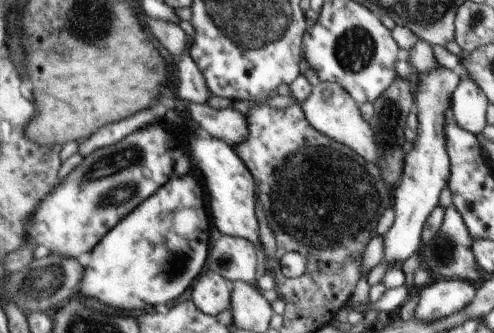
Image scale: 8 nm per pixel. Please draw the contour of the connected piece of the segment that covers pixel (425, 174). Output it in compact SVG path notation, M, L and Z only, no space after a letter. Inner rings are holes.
M443 66L426 74L420 74L414 107L417 110L419 123L418 135L413 143L414 148L405 154L401 182L392 189L393 206L395 213L394 224L382 236L384 241L384 258L386 272L381 284L386 289L397 288L405 284L405 274L402 264L423 247L421 238L424 224L428 216L439 206L439 197L447 186L451 174L449 157L445 146L443 128L446 116L450 113L450 100L454 90L461 80L460 72L448 70Z

